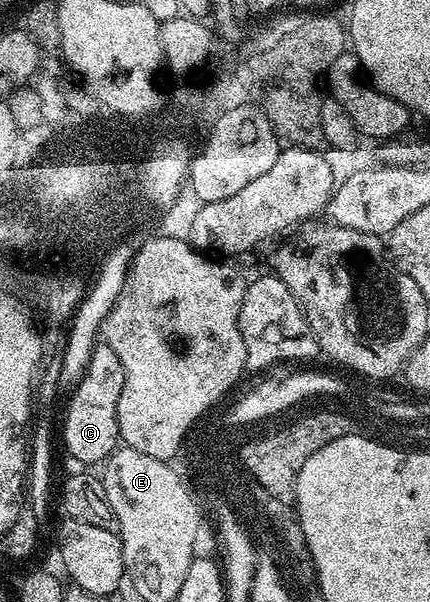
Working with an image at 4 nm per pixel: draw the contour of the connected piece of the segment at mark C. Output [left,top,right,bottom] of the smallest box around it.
[64,344,124,463]

